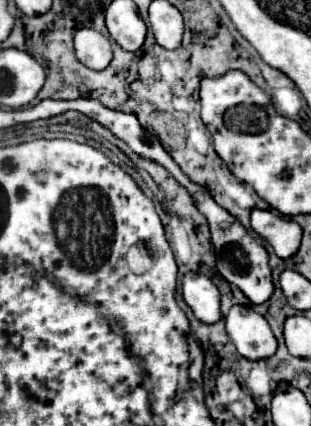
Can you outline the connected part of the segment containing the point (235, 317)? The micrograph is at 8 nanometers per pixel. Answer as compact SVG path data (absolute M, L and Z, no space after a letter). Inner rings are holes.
M233 305L225 317L227 333L237 351L247 359L267 359L275 353L277 341L267 319L251 307Z

